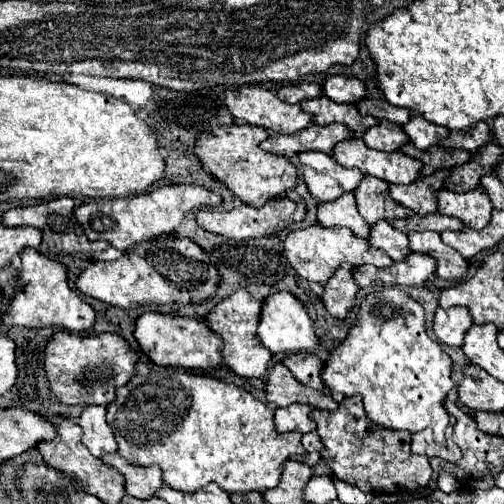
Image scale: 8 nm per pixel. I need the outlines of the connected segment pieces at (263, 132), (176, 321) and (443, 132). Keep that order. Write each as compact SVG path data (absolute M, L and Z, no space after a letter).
M231 125L231 127L217 127L215 131L203 133L197 139L195 155L201 159L203 169L227 185L243 203L253 207L263 207L269 199L285 195L287 191L295 189L297 185L297 167L273 153L265 153L259 145L269 137L267 129L253 127L253 125Z
M143 313L135 321L135 337L143 349L143 353L157 365L163 367L185 367L195 371L217 369L223 361L221 349L223 339L213 333L203 321L189 317L173 317L161 313Z
M413 115L409 125L403 125L403 127L405 127L405 133L409 133L409 139L413 141L413 145L419 149L429 149L433 145L439 145L449 133L445 127L433 125L425 121L421 115Z

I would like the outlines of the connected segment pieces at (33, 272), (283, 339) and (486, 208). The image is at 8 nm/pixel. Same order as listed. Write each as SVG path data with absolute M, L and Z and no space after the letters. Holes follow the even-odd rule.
M25 249L25 253L21 253L21 259L23 259L23 269L19 273L19 289L15 293L15 299L9 311L3 315L3 321L7 325L29 327L29 329L61 327L73 333L81 333L93 327L95 311L87 301L83 301L77 293L71 291L67 265L45 257L37 249ZM21 283L23 283L23 289L21 289Z
M277 293L273 297L265 299L263 311L261 311L261 321L257 335L261 343L273 353L273 355L291 355L291 353L311 353L319 347L321 337L315 331L313 319L309 317L305 305L293 297L291 293Z
M441 189L439 197L439 213L451 215L461 221L465 221L471 229L485 229L491 221L493 203L489 201L489 195L485 189L473 189L467 193L455 193Z

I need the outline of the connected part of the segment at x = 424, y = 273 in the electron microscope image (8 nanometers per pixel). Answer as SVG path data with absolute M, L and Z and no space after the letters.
M411 253L405 261L395 263L387 271L399 281L399 285L421 287L435 275L437 261L429 255L423 255L423 253Z

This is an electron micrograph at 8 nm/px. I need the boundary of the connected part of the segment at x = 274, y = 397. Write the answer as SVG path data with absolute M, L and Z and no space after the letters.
M277 363L269 371L265 393L267 393L267 401L275 403L277 407L289 407L293 403L305 403L315 409L327 409L327 411L339 407L339 403L331 397L331 393L317 393L315 389L309 389L307 385L299 383L293 377L293 373L285 369L283 363Z

